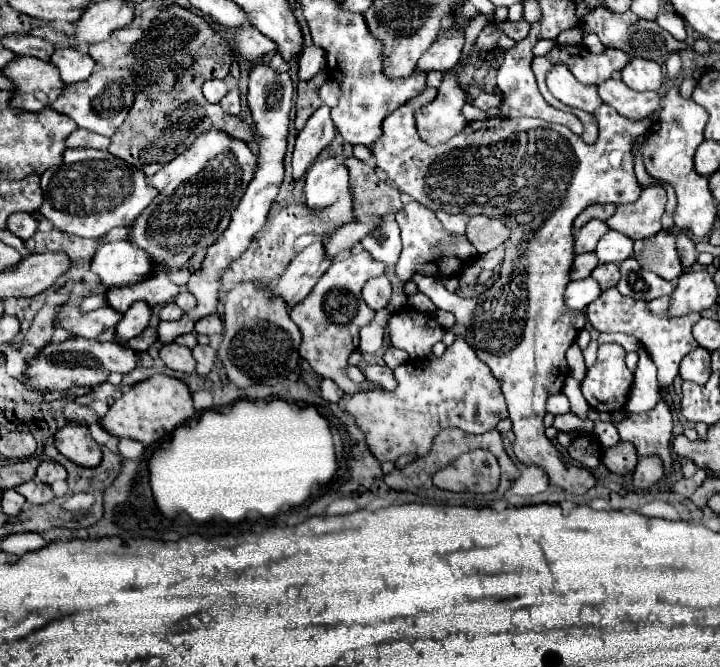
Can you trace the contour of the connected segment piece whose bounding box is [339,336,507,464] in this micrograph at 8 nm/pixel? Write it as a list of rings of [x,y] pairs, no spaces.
[[[457,336],[451,346],[447,346],[445,354],[439,358],[423,358],[423,360],[409,360],[393,370],[393,376],[397,380],[395,390],[361,390],[355,394],[347,394],[339,400],[339,408],[343,412],[349,412],[355,418],[355,424],[365,434],[365,442],[369,446],[369,452],[383,464],[383,462],[395,462],[403,454],[415,454],[415,456],[427,456],[431,450],[431,442],[443,428],[461,428],[469,434],[485,434],[497,426],[499,420],[507,418],[507,404],[503,400],[499,380],[491,376],[491,370],[487,364],[483,364],[475,350],[465,342],[463,336]]]

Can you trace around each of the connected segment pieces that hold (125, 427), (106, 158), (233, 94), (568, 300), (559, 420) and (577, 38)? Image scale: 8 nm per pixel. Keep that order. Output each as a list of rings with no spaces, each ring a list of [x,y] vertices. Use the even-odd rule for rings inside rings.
[[[155,374],[135,384],[119,400],[115,400],[109,406],[109,412],[103,416],[101,426],[117,438],[131,438],[143,444],[153,444],[171,434],[179,424],[185,424],[193,414],[195,410],[187,384],[165,374]]]
[[[75,148],[63,152],[63,162],[41,174],[43,206],[39,214],[57,230],[81,238],[101,238],[117,226],[129,226],[155,198],[155,188],[147,184],[143,172],[131,168],[125,160],[93,148]]]
[[[235,88],[235,90],[231,90],[231,92],[227,92],[227,96],[221,100],[221,106],[223,106],[223,110],[225,112],[229,112],[229,114],[239,114],[239,110],[241,110],[241,106],[239,106],[239,90]]]
[[[593,278],[573,280],[565,290],[565,304],[575,310],[585,310],[595,298],[599,298],[599,294],[601,294],[601,288],[597,280]]]
[[[567,412],[567,414],[555,416],[553,426],[555,426],[559,432],[575,432],[575,430],[583,428],[583,420],[579,420],[573,412]]]
[[[576,26],[563,31],[557,38],[560,45],[582,44],[583,31],[580,26]]]

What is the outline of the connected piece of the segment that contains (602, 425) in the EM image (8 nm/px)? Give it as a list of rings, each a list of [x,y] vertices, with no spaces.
[[[597,420],[597,438],[605,448],[619,442],[617,428],[611,422],[601,422],[601,420]]]

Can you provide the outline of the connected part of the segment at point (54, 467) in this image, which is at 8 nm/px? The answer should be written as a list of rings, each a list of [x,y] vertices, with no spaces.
[[[53,460],[41,462],[39,468],[37,468],[37,474],[35,474],[35,480],[45,482],[45,484],[53,484],[55,480],[65,480],[65,478],[67,478],[65,468],[59,462],[53,462]]]

